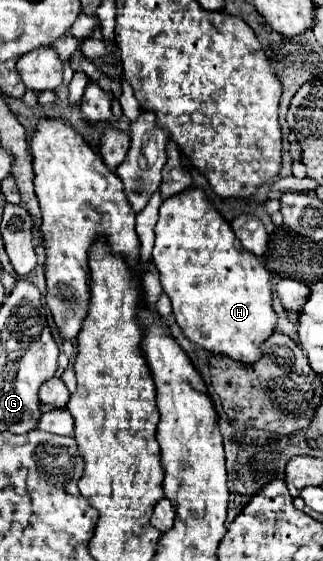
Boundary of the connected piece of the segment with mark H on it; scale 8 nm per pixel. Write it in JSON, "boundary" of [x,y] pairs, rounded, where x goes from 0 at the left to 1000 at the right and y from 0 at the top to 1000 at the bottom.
{"boundary":[[[570,339],[551,349],[502,360],[471,456],[495,485],[502,517],[526,528],[545,574],[588,610],[625,617],[656,631],[706,635],[755,649],[786,649],[793,642],[805,642],[805,620],[817,606],[842,599],[861,574],[854,556],[842,553],[836,485],[817,478],[799,456],[749,442],[749,435],[718,417],[712,399],[656,371],[625,339]]]}

